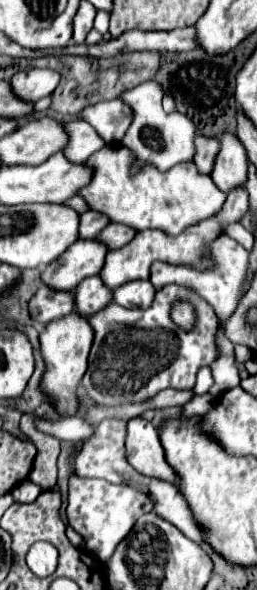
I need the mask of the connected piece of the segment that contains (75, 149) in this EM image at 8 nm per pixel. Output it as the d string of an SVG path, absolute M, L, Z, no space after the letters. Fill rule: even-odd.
M64 121L62 125L64 131L68 131L68 147L62 151L66 159L73 163L84 163L92 153L102 149L104 141L100 135L96 135L96 131L92 131L92 127L88 127L86 121Z

